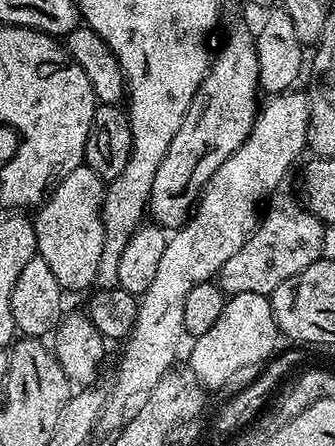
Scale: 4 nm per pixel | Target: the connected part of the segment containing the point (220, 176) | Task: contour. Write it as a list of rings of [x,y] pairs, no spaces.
[[[297,92],[270,96],[266,100],[269,102],[260,106],[247,139],[223,162],[223,167],[211,175],[193,216],[169,237],[167,247],[163,247],[155,280],[145,293],[140,294],[135,327],[123,345],[125,351],[117,369],[117,382],[113,385],[113,393],[111,389],[107,397],[110,414],[119,412],[128,401],[144,398],[153,390],[155,383],[178,364],[181,337],[186,336],[183,307],[191,287],[214,280],[223,263],[227,263],[227,259],[247,243],[261,223],[263,206],[270,200],[269,192],[288,175],[297,156],[306,152],[309,99],[304,92]]]

